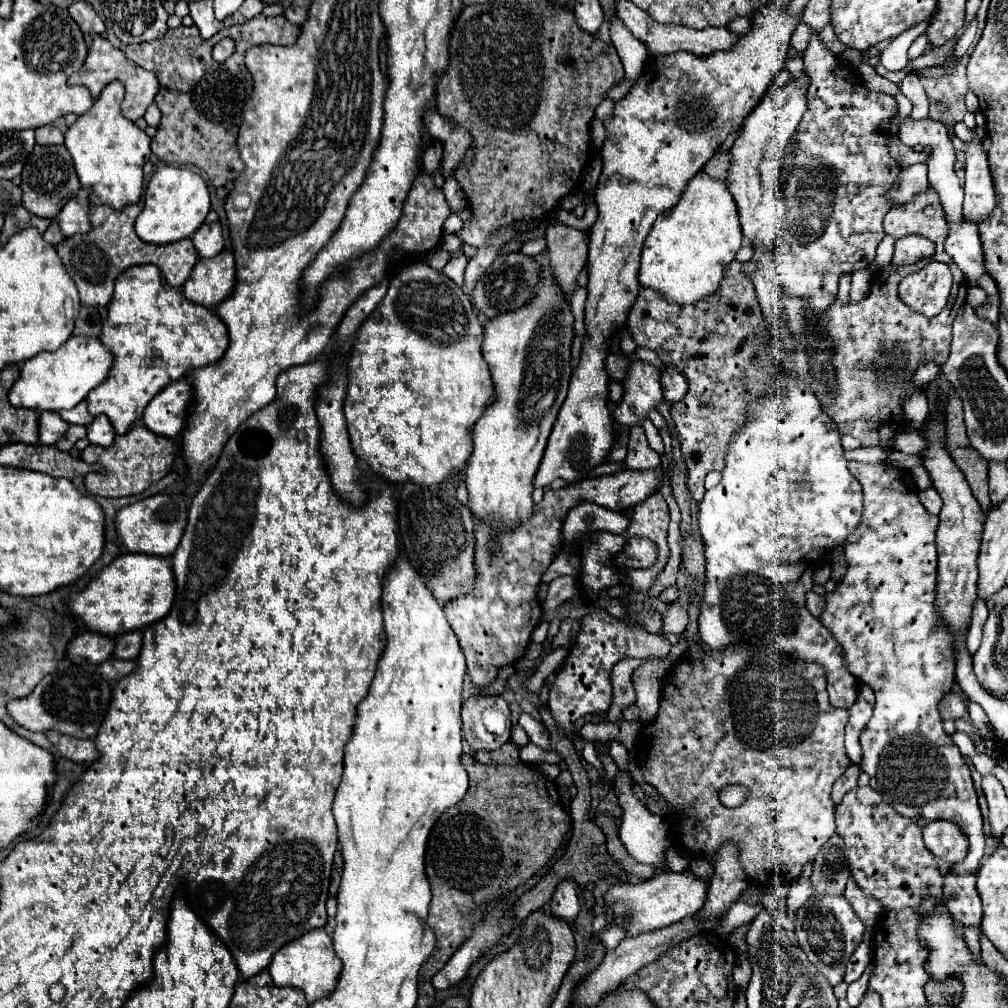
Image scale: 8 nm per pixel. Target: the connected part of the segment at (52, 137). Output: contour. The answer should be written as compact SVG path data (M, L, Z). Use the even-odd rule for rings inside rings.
M42 126L36 128L36 144L62 144L64 136L56 126Z

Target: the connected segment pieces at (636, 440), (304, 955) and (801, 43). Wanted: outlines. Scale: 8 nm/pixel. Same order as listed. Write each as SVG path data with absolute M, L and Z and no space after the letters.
M632 428L630 430L630 440L628 440L628 456L624 460L624 468L656 468L660 466L660 454L654 452L646 440L646 434L642 428Z
M316 928L316 930L302 934L300 938L292 940L292 942L284 944L272 956L268 972L276 986L296 986L306 994L306 1000L312 1004L314 1000L328 996L334 990L336 980L340 976L340 968L342 968L342 964L340 964L340 958L334 954L332 938L326 934L324 928Z
M800 20L792 34L792 48L800 48L800 52L804 52L804 48L808 46L808 32L810 32L808 24Z

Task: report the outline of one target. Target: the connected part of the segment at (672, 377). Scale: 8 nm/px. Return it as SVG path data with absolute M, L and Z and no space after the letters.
M666 368L664 376L664 398L668 404L678 404L688 394L688 382L676 368Z

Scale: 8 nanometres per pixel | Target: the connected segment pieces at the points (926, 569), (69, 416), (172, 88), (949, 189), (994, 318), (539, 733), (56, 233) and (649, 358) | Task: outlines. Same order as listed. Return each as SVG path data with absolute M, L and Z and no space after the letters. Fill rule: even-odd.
M850 462L848 470L862 484L864 512L860 528L856 528L856 532L848 536L848 544L844 544L848 562L846 576L840 580L836 590L826 596L826 610L820 620L842 646L846 668L876 694L874 714L860 736L860 768L870 776L870 788L880 792L886 804L892 804L896 812L918 820L920 826L938 818L958 824L968 840L968 854L962 862L952 866L950 874L974 874L984 856L984 820L970 768L956 744L944 732L942 718L938 714L940 698L950 692L954 684L952 644L948 644L948 632L940 628L940 620L936 620L932 608L938 562L934 544L938 516L926 512L918 500L918 488L912 484L912 474L908 470L858 462Z
M82 400L80 404L76 404L72 410L62 410L62 412L58 412L68 424L82 424L82 426L88 426L88 424L92 424L92 420L94 420L94 416L92 414L88 414L88 410L86 410L86 400Z
M260 14L244 24L220 30L210 40L202 40L196 26L180 26L168 30L158 40L124 46L124 54L130 62L154 72L160 80L156 104L162 112L162 120L152 138L152 152L166 164L194 164L208 174L216 188L234 180L242 172L242 160L236 152L236 132L244 100L248 100L252 88L252 80L244 68L244 52L258 44L290 46L298 34L300 28L290 24L284 16L266 18ZM224 36L236 40L236 52L224 64L216 64L212 60L212 46Z
M906 116L904 122L900 122L898 126L898 138L902 144L914 148L914 146L922 146L928 152L928 180L932 190L938 194L942 208L944 208L944 216L948 224L956 224L962 220L962 198L964 198L964 190L960 188L960 180L954 172L954 162L956 162L956 154L954 154L954 146L950 142L948 130L942 122L932 120L932 118L924 118L924 120L914 120L912 116Z
M988 298L988 308L980 308L980 312L976 312L980 318L984 318L984 320L990 320L990 322L998 322L998 314L996 314L996 304L1000 304L1000 300L998 298Z
M520 714L518 718L518 724L526 730L526 734L530 736L530 742L544 748L544 750L550 750L548 748L548 730L544 728L542 722L534 720L530 714Z
M52 222L52 224L48 226L48 230L46 230L42 236L44 236L44 240L46 240L48 244L52 244L52 246L58 246L58 244L64 240L64 236L60 234L60 230L58 230L56 222Z
M637 347L636 354L638 359L650 363L660 370L663 369L663 362L658 358L658 355L654 351L647 348Z

